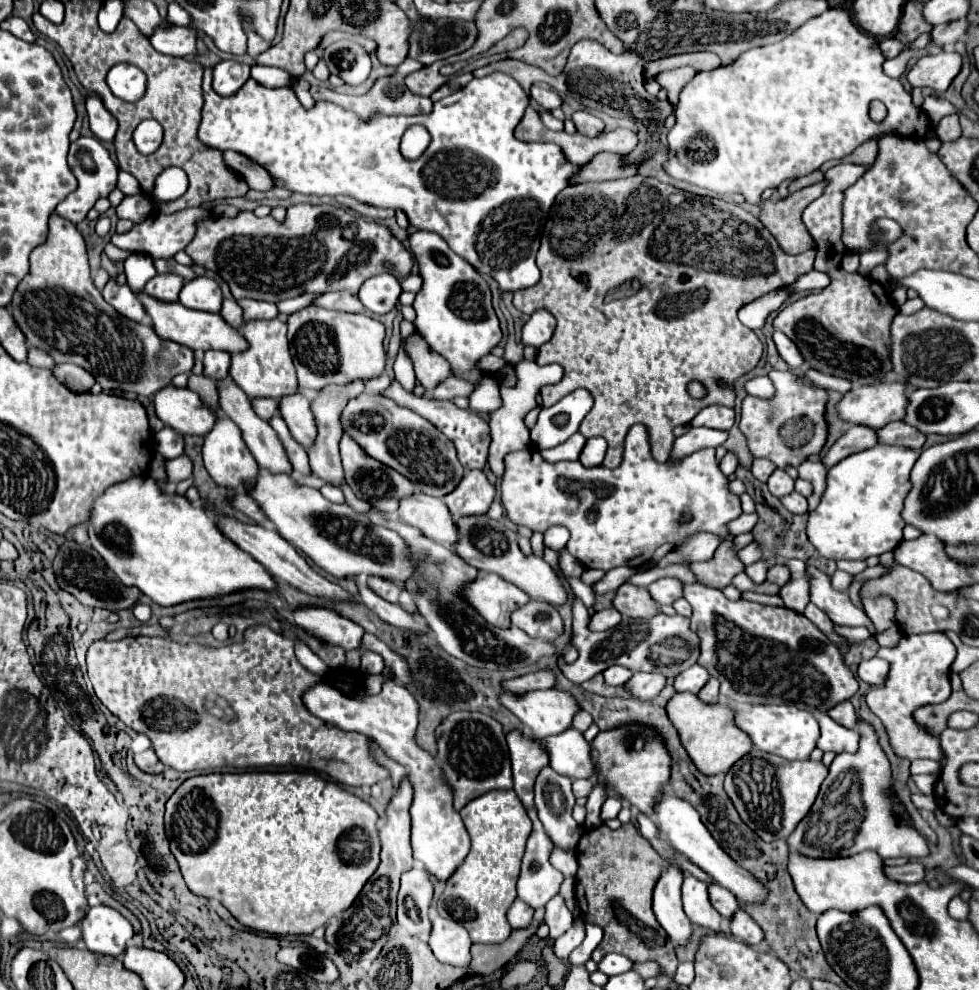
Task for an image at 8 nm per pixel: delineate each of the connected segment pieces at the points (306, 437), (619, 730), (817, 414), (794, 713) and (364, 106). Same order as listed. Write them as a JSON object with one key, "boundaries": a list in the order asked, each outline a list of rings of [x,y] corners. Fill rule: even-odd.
{"boundaries":[[[[293,393],[279,399],[279,413],[285,419],[293,439],[309,447],[317,435],[317,427],[313,423],[313,413],[309,411],[309,399],[305,399],[301,393]]],[[[641,723],[619,725],[599,733],[593,741],[593,751],[597,759],[597,771],[605,777],[605,785],[631,807],[639,809],[647,817],[653,817],[655,803],[659,801],[663,787],[667,787],[671,781],[671,755],[667,745],[659,741],[659,733]]],[[[771,371],[769,377],[775,383],[775,397],[773,399],[757,399],[757,397],[745,397],[743,401],[743,413],[741,413],[741,431],[747,437],[749,449],[753,453],[753,457],[767,457],[771,459],[779,469],[787,471],[793,479],[797,479],[797,467],[801,465],[801,461],[805,461],[809,455],[819,453],[827,441],[829,435],[829,427],[827,427],[827,419],[825,419],[825,407],[829,401],[829,393],[821,387],[815,387],[813,383],[809,383],[805,377],[799,377],[791,371]],[[793,417],[809,417],[815,423],[815,433],[813,439],[801,447],[801,449],[793,449],[793,451],[785,451],[787,447],[783,445],[781,437],[779,437],[779,427],[783,425],[783,421],[789,421]]],[[[749,705],[735,711],[735,723],[751,737],[755,749],[781,755],[789,761],[807,759],[819,739],[817,719],[809,711],[801,711],[793,705]]],[[[381,77],[373,91],[363,97],[347,97],[337,93],[331,87],[315,85],[311,87],[311,95],[315,101],[333,101],[345,109],[351,109],[361,115],[369,115],[371,111],[387,113],[387,115],[417,115],[417,113],[429,113],[431,111],[431,99],[419,97],[411,93],[403,77]]]]}

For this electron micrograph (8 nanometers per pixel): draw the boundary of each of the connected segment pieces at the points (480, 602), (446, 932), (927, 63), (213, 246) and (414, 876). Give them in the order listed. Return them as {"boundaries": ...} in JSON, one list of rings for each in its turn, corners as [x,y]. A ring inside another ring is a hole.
{"boundaries":[[[[487,575],[465,589],[465,599],[469,599],[473,609],[491,625],[509,627],[509,615],[517,607],[523,607],[529,595],[499,575]]],[[[435,917],[429,947],[441,963],[453,967],[469,967],[471,963],[471,939],[465,927],[461,927],[457,921]]],[[[941,51],[937,55],[921,57],[913,69],[907,73],[913,87],[929,87],[937,93],[943,93],[951,81],[959,75],[963,59],[955,51]]],[[[297,203],[287,209],[285,221],[275,221],[275,217],[267,215],[263,219],[255,217],[249,211],[241,211],[235,219],[225,217],[207,217],[195,223],[197,233],[193,241],[185,247],[185,253],[193,259],[195,265],[215,271],[221,275],[235,299],[259,299],[269,303],[279,303],[289,297],[297,297],[301,293],[327,293],[327,291],[343,291],[349,289],[353,293],[359,291],[361,283],[369,279],[369,275],[385,273],[383,263],[393,263],[399,275],[407,275],[413,269],[413,255],[403,247],[403,243],[391,233],[391,229],[383,223],[363,221],[347,213],[345,209],[333,205],[309,205]]],[[[413,867],[401,875],[401,889],[397,897],[397,921],[409,935],[421,937],[431,931],[429,905],[433,897],[433,885],[429,875],[421,867]]]]}

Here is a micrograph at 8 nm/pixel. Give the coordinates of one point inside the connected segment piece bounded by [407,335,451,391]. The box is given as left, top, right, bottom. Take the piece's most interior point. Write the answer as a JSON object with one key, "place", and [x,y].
{"place":[430,368]}

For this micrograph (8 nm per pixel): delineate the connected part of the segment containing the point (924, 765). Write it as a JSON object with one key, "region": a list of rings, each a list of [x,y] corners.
{"region":[[[915,759],[911,763],[911,775],[919,775],[919,773],[937,773],[939,763],[937,761],[927,761],[927,759]]]}

